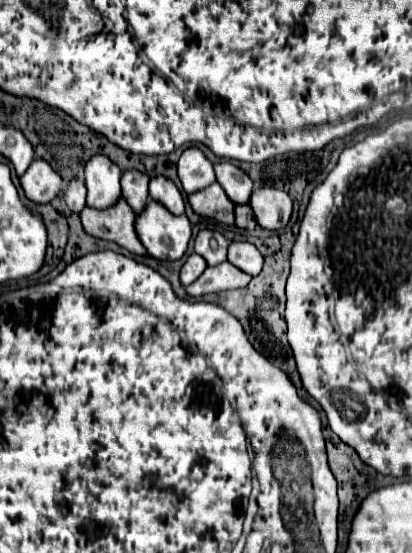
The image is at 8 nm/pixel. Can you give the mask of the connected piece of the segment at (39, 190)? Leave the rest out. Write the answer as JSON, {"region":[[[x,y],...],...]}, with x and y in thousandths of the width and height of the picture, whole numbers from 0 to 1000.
{"region":[[[104,288],[80,291],[56,324],[46,324],[46,331],[56,338],[61,356],[90,371],[129,363],[153,345],[148,316],[129,309]]]}

